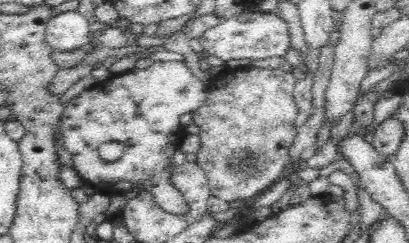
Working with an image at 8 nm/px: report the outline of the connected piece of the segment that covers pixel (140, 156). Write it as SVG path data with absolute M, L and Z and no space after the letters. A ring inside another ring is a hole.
M154 61L146 69L133 68L121 74L113 74L82 91L66 107L60 123L60 133L64 148L72 154L72 164L81 180L106 196L130 194L130 192L149 192L155 203L169 213L185 213L186 203L180 189L174 184L174 152L180 141L187 135L185 126L180 122L184 114L198 111L206 101L207 87L196 77L184 61ZM103 142L120 142L124 145L124 154L116 162L104 162L98 156L98 146Z

